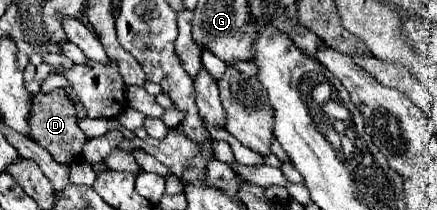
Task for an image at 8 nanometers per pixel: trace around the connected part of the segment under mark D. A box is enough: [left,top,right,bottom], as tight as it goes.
[28,91,88,163]

